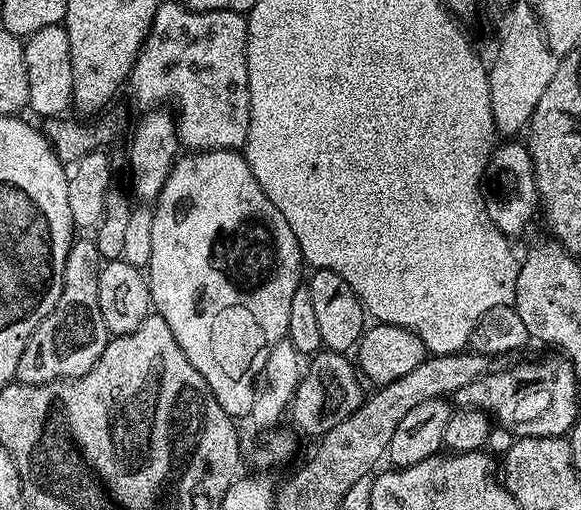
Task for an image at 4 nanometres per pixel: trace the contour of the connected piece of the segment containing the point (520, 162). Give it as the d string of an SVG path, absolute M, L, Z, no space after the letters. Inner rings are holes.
M509 139L501 143L505 145L498 144L494 148L481 184L485 210L487 215L491 215L491 223L495 223L495 227L499 227L499 231L503 231L510 239L516 239L532 223L533 216L538 216L539 213L533 160L529 154L528 144L521 142L520 145L519 142L517 139Z

